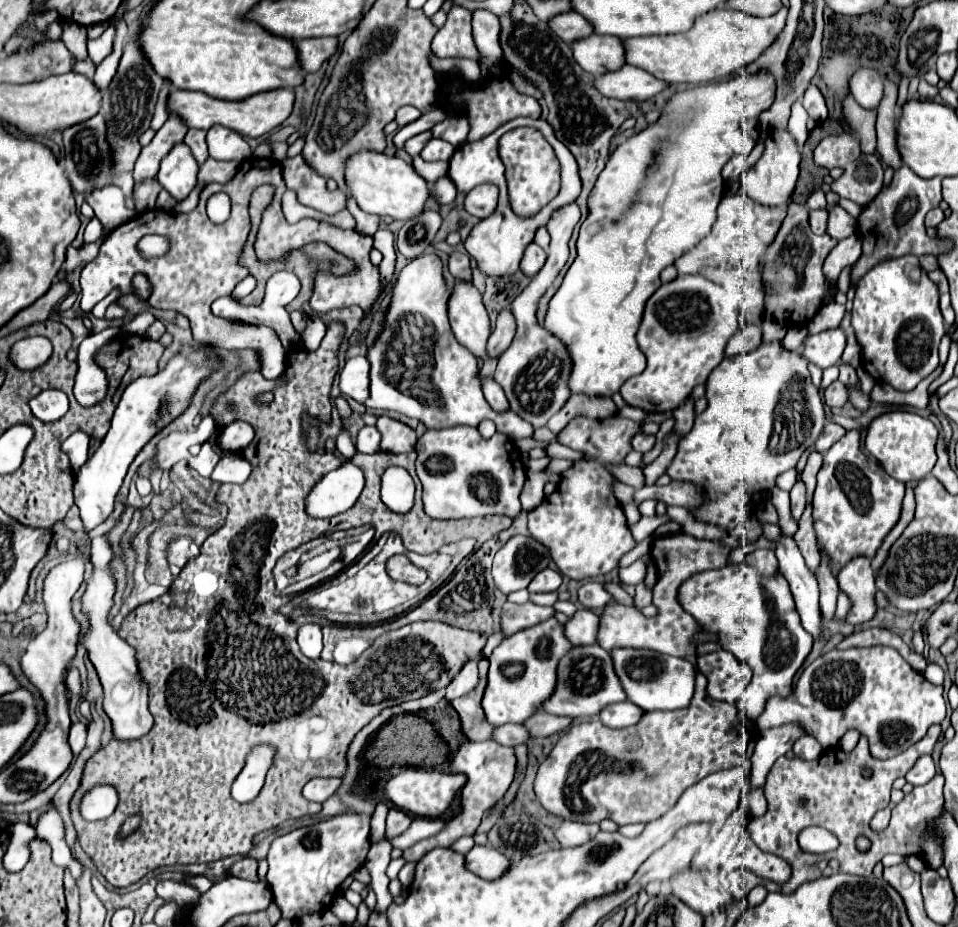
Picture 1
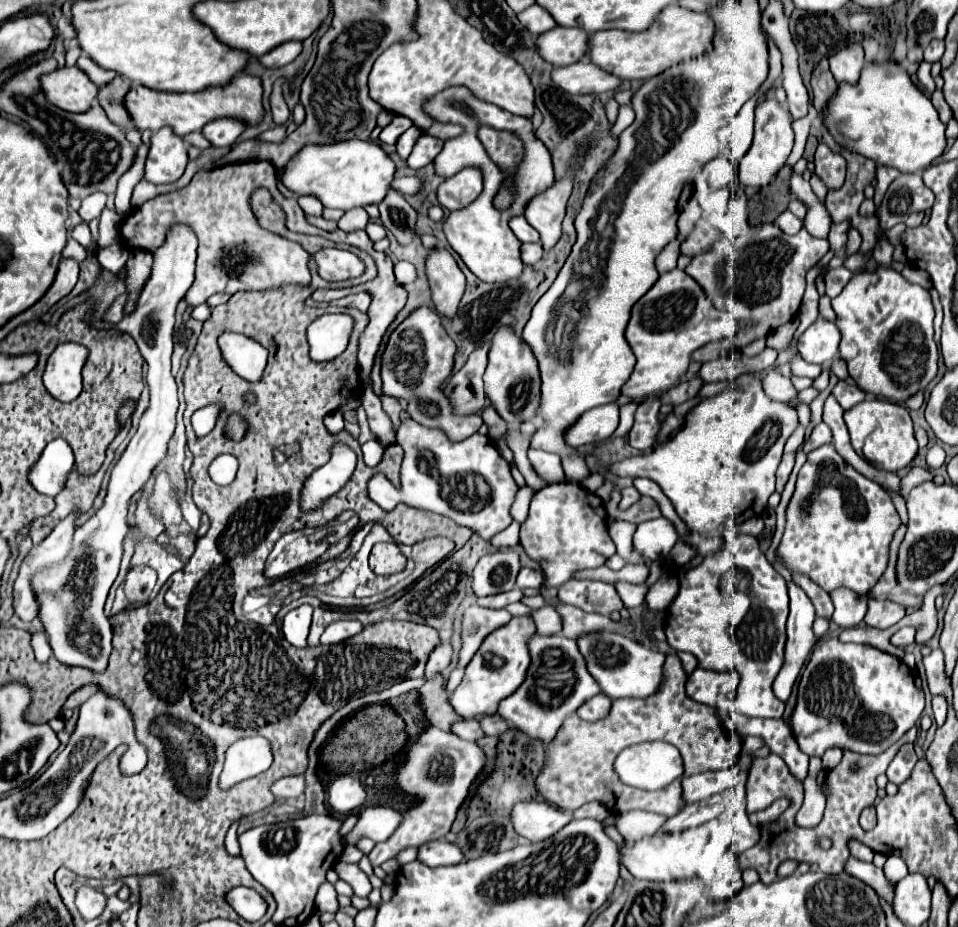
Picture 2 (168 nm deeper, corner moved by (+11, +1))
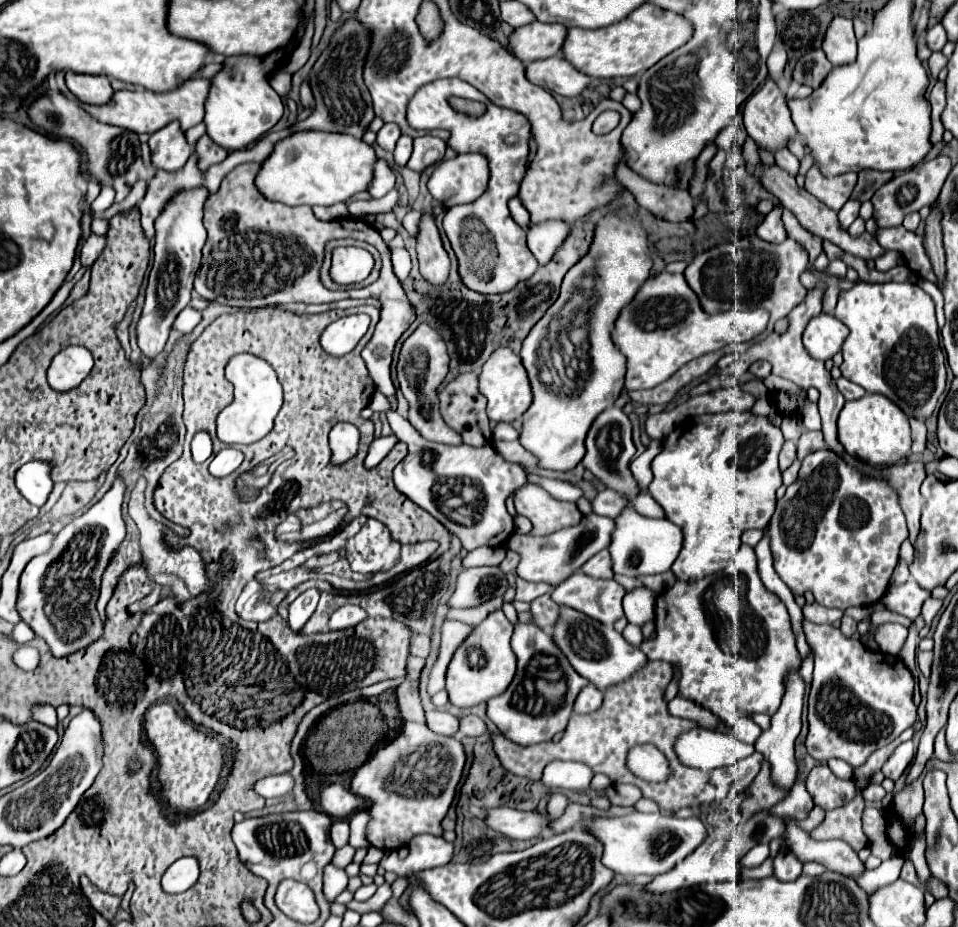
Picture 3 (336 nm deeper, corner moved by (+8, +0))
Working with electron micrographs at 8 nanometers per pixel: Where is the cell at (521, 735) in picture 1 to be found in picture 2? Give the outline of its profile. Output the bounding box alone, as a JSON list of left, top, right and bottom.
[452,719,484,741]

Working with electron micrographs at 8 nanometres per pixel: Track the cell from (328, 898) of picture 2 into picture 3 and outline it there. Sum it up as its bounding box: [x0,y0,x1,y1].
[323,862,349,902]

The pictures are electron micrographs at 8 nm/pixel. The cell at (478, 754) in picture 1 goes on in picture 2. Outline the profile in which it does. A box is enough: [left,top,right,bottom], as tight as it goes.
[368,727,486,867]

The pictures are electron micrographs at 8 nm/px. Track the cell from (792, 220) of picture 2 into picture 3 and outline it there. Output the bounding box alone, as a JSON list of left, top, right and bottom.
[757,208,787,242]

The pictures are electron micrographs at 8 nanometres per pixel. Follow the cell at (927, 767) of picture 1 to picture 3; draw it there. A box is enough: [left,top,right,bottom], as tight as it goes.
[881,740,915,780]

